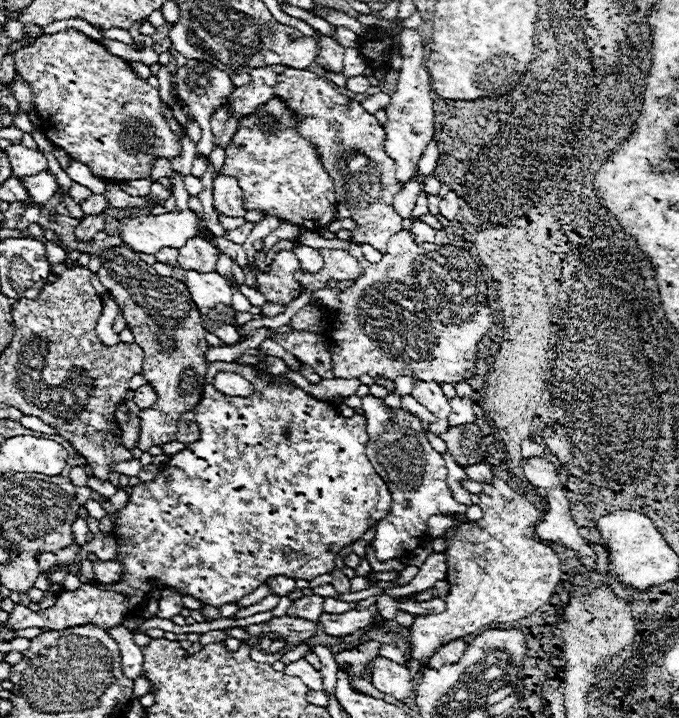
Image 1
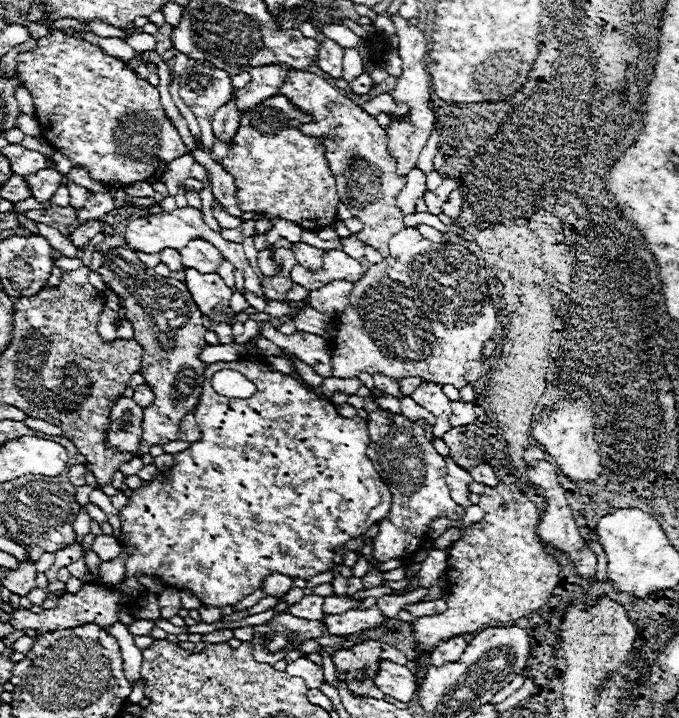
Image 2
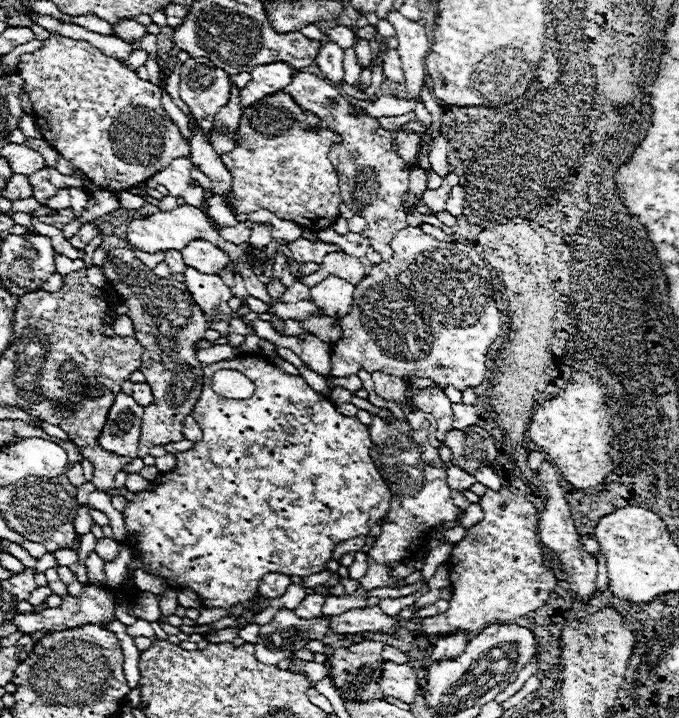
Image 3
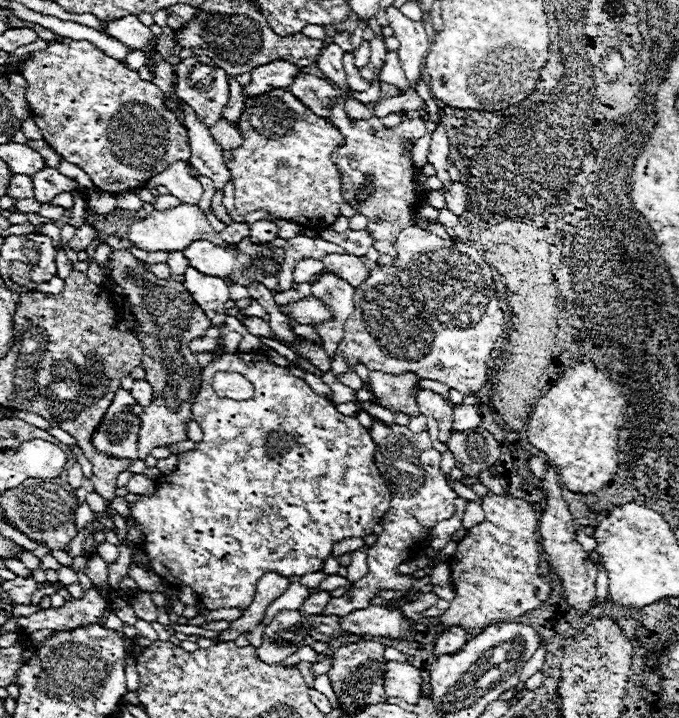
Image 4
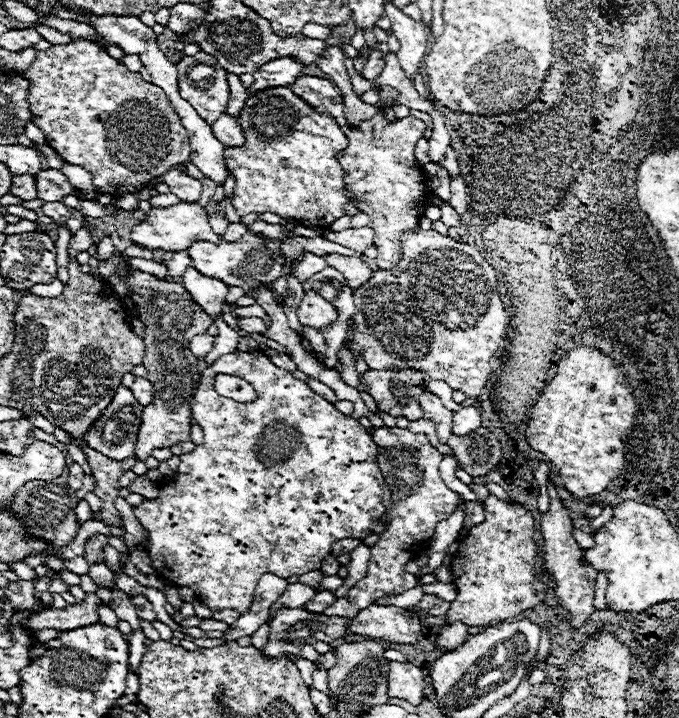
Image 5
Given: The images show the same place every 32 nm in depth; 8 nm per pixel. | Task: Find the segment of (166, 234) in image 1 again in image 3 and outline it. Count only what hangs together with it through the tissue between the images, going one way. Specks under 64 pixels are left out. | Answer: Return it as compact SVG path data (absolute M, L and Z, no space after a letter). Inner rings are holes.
M184 204L184 206L178 206L178 208L170 210L170 212L156 212L156 214L152 214L152 216L132 220L132 222L128 224L128 230L126 230L126 240L128 240L128 244L130 244L132 248L136 248L136 250L150 252L150 254L162 252L162 250L182 250L182 248L186 248L186 244L190 244L190 240L198 240L198 238L212 242L214 246L222 248L222 252L228 252L230 260L238 266L238 270L240 270L242 276L246 278L246 290L248 290L252 296L262 298L264 304L268 304L268 306L272 304L272 298L268 296L264 284L252 274L250 264L246 262L248 258L244 256L244 250L242 250L240 246L232 244L232 242L226 242L226 240L206 222L206 216L204 216L204 212L202 212L200 208L194 208L194 206Z

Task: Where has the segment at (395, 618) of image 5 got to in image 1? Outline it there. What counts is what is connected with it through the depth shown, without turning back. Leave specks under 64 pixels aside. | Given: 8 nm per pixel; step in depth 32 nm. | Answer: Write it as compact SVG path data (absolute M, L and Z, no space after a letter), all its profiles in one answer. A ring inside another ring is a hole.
M372 606L366 610L350 610L344 614L326 614L324 612L318 620L318 626L322 632L326 632L330 636L348 636L376 620L380 620L380 614Z

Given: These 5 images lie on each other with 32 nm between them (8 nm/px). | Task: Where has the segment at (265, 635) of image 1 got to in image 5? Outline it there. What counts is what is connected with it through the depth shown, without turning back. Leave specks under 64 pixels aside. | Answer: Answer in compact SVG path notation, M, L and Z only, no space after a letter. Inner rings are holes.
M280 608L276 616L270 620L270 634L268 634L268 644L260 650L262 656L266 658L282 658L288 654L300 654L302 646L314 644L318 640L332 644L334 640L346 636L346 618L340 616L310 616L310 612L302 612L302 608Z

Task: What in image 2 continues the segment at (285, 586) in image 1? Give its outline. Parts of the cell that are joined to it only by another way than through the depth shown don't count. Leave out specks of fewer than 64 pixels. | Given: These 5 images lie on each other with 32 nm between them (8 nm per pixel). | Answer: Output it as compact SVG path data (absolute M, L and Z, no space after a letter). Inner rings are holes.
M268 576L266 582L262 582L262 588L268 592L268 596L284 596L294 586L292 578L286 576Z

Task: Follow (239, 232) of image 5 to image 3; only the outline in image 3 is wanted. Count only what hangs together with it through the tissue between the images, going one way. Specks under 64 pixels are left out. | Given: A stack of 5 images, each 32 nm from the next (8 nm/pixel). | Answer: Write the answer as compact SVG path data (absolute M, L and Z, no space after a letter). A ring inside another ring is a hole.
M249 220L239 222L234 227L223 228L219 231L222 238L237 245L246 242L251 235L253 223Z

